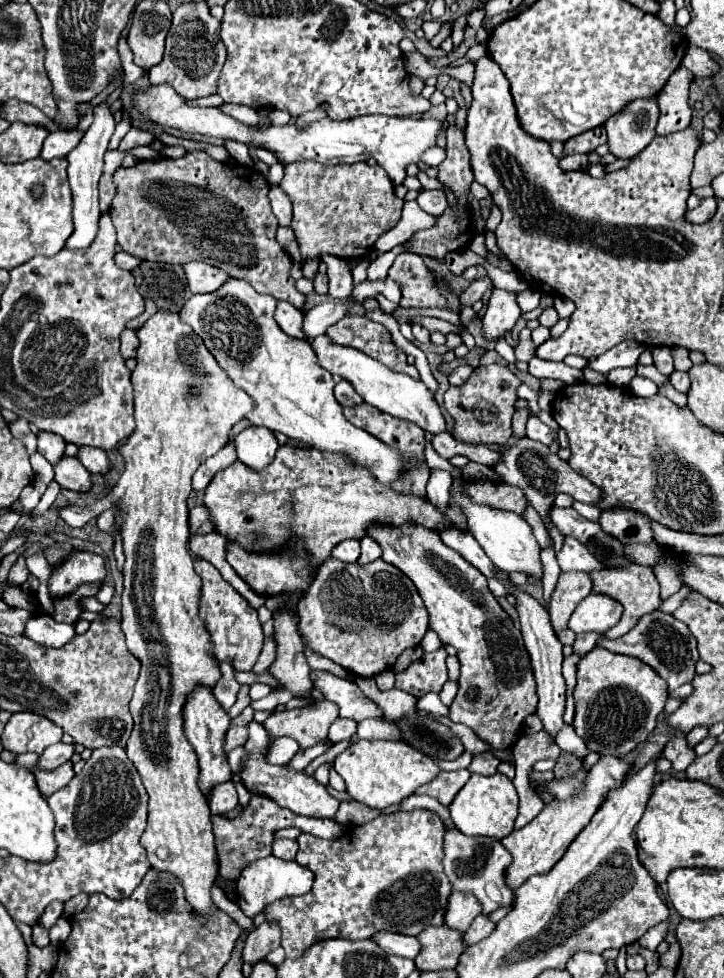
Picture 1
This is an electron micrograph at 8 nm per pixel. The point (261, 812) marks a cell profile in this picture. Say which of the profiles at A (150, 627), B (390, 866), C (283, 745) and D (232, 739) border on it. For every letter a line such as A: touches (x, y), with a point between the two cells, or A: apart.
A: touches (214, 843)
B: touches (322, 837)
C: apart
D: apart

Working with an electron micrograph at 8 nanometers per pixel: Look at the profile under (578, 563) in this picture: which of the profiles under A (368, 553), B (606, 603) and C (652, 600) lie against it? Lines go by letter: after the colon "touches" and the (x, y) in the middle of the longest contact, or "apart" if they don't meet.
A: apart
B: apart
C: touches (597, 570)

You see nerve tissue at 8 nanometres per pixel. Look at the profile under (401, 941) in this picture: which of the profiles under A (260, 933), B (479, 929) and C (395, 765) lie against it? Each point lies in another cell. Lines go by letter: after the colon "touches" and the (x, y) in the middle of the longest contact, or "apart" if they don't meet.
A: apart
B: apart
C: apart

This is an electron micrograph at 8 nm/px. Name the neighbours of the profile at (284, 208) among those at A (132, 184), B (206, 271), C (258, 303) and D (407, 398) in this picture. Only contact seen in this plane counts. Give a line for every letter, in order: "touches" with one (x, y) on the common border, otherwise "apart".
A: touches (271, 208)
B: apart
C: apart
D: apart

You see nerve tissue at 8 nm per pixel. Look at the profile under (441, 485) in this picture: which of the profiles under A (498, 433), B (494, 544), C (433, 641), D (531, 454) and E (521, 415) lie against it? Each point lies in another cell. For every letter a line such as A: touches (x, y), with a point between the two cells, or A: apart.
A: apart
B: touches (449, 487)
C: apart
D: apart
E: apart

